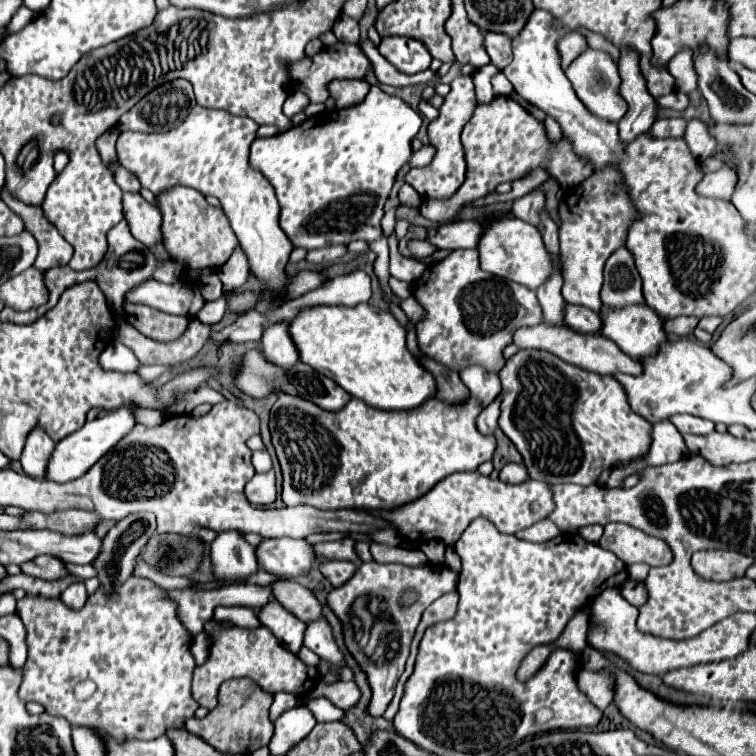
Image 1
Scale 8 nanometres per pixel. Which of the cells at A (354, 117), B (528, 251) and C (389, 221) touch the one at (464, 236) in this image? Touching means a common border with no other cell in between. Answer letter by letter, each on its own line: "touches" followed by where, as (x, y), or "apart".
A: apart
B: touches (480, 234)
C: apart

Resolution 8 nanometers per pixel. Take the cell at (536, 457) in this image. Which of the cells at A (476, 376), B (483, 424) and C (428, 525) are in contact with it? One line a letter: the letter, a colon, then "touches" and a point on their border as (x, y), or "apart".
A: touches (500, 383)
B: touches (501, 410)
C: touches (539, 480)

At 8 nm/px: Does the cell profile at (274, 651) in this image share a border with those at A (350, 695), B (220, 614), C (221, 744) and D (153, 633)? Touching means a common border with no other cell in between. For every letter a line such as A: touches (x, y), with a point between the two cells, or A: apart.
A: touches (311, 689)
B: touches (247, 627)
C: touches (236, 678)
D: touches (191, 689)

